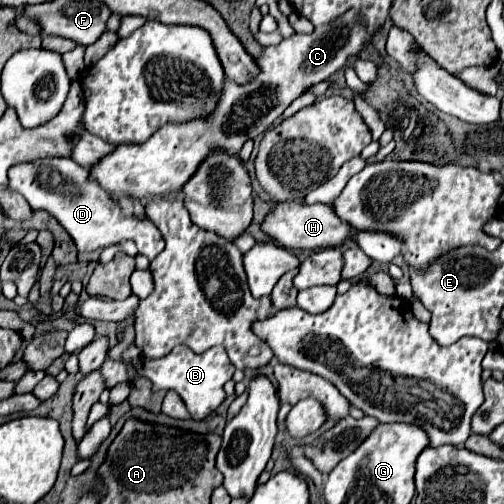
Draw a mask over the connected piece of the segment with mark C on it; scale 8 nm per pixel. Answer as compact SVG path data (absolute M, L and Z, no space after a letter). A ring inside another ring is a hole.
M346 15L346 19L342 19L342 23L334 23L334 27L316 27L316 31L312 35L300 35L296 33L290 39L284 39L280 45L276 47L264 47L264 55L256 57L260 63L260 75L256 79L252 79L246 85L238 85L234 81L226 81L224 87L224 95L222 95L222 103L218 105L218 111L214 111L214 115L210 119L198 119L198 121L190 121L190 123L168 123L164 127L160 127L146 143L142 145L118 145L112 153L104 155L98 163L90 165L90 181L96 181L112 199L120 199L120 197L132 197L132 199L142 199L142 197L160 197L172 191L180 191L182 185L186 183L186 179L190 179L190 175L198 169L198 163L212 151L212 149L226 149L226 151L240 151L244 141L248 137L256 137L260 133L264 133L276 119L280 119L282 111L296 99L300 97L306 87L310 87L310 83L320 83L324 79L328 79L332 73L340 71L342 65L346 63L348 55L358 55L364 45L368 43L364 27L354 23L354 15Z

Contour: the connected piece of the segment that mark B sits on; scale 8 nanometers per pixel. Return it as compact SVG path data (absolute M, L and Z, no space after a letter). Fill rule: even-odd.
M130 345L128 351L124 353L122 361L112 361L108 357L104 361L104 365L100 367L108 389L112 389L112 385L116 385L120 381L128 381L128 371L126 371L128 363L132 363L140 375L144 375L152 381L154 391L174 389L182 397L182 401L186 403L186 407L194 419L204 419L210 411L214 411L226 399L226 393L222 387L228 379L232 379L234 371L236 371L236 367L230 363L230 359L228 359L226 351L222 351L222 347L212 347L204 353L194 353L190 347L182 345L182 347L174 347L174 351L170 351L162 359L146 359L136 349L136 345Z

